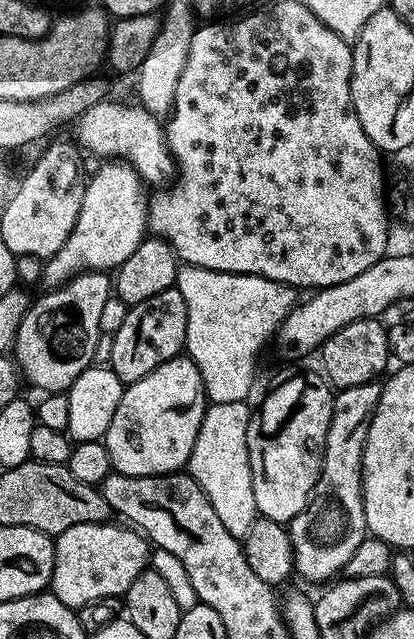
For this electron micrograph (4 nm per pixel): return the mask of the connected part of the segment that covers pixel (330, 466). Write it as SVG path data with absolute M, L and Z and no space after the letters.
M381 381L356 384L356 388L344 388L334 395L332 420L326 437L326 453L322 455L322 471L318 483L310 494L310 502L288 523L290 550L294 553L297 577L307 578L310 582L329 583L345 569L356 548L360 548L360 544L368 537L362 499L362 461L368 440L368 428L372 424L372 416L376 412L376 404L381 395Z

